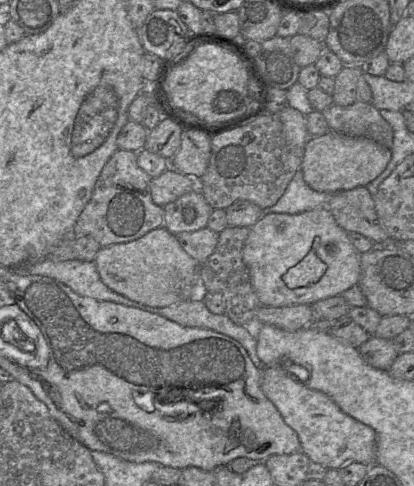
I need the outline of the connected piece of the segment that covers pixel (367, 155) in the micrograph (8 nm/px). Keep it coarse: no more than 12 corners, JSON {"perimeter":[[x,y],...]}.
{"perimeter":[[329,130],[309,136],[300,170],[333,194],[364,187],[391,149]]}

